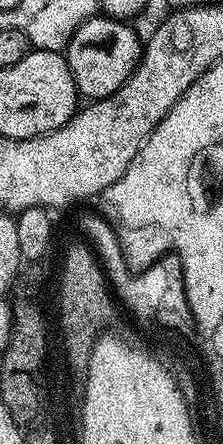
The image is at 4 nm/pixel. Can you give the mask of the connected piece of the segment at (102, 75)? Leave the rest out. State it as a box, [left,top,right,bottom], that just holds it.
[68,18,142,100]

